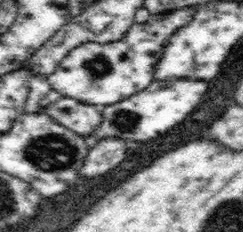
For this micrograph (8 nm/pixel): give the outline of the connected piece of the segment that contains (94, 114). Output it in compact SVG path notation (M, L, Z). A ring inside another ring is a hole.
M60 97L60 102L52 102L45 110L57 123L82 136L91 136L103 119L100 106L82 104L70 97Z

